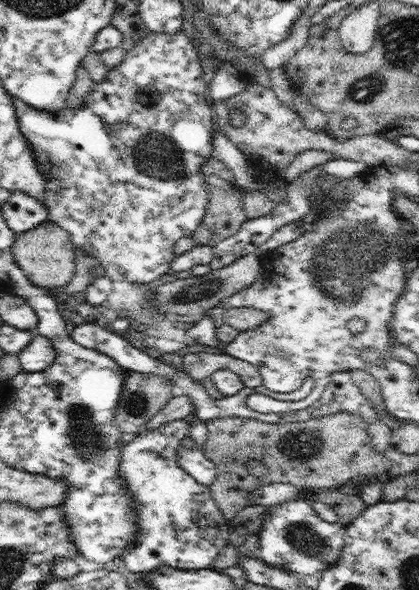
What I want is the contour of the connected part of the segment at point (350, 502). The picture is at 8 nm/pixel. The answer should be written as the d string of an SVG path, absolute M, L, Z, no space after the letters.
M330 489L318 492L318 501L326 504L336 512L338 523L346 524L353 522L360 514L364 513L367 506L357 495L343 495L338 489Z

